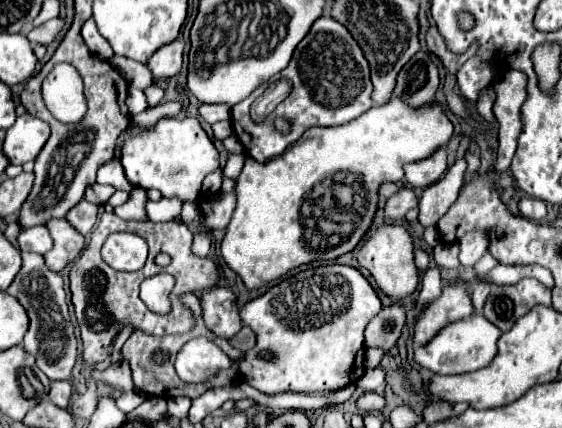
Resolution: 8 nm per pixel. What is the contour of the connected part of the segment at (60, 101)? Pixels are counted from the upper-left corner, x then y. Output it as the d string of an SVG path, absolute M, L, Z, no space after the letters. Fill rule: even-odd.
M68 63L57 64L42 84L46 107L58 121L74 123L82 120L86 111L84 85L79 73Z

